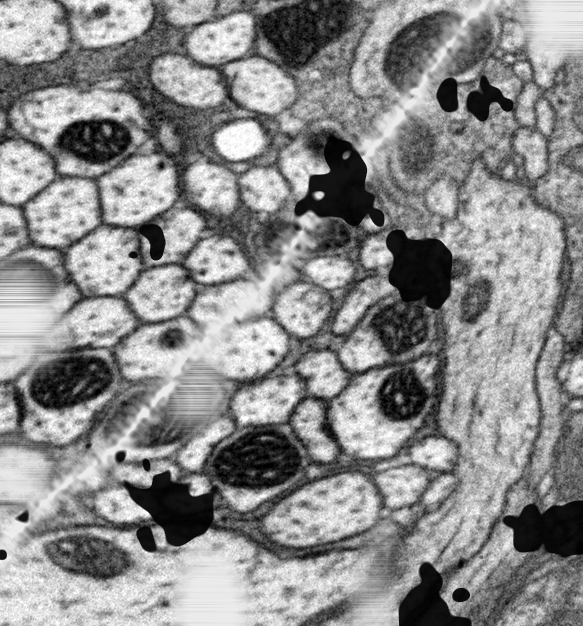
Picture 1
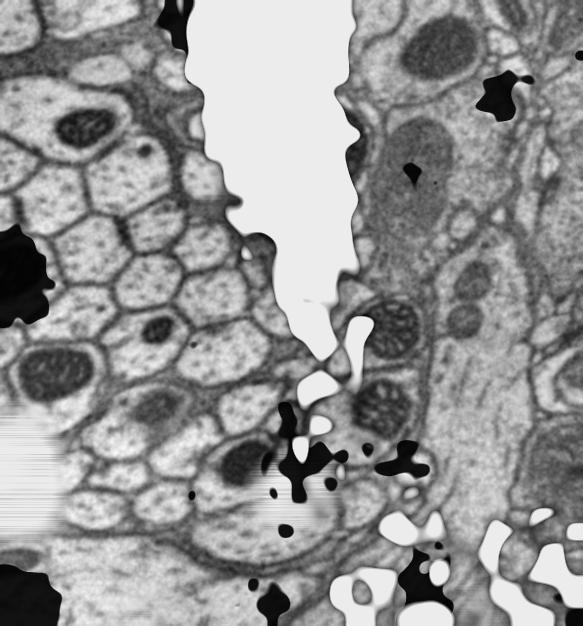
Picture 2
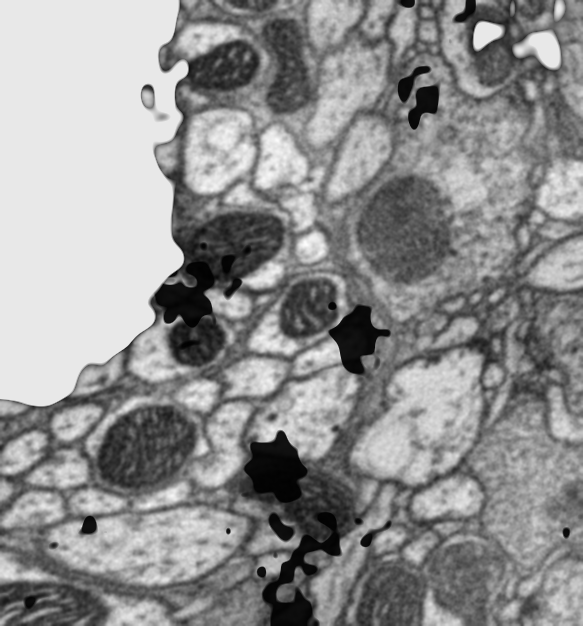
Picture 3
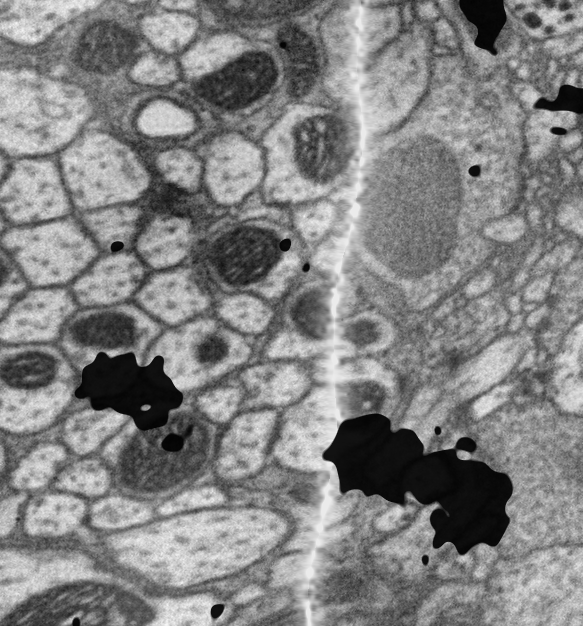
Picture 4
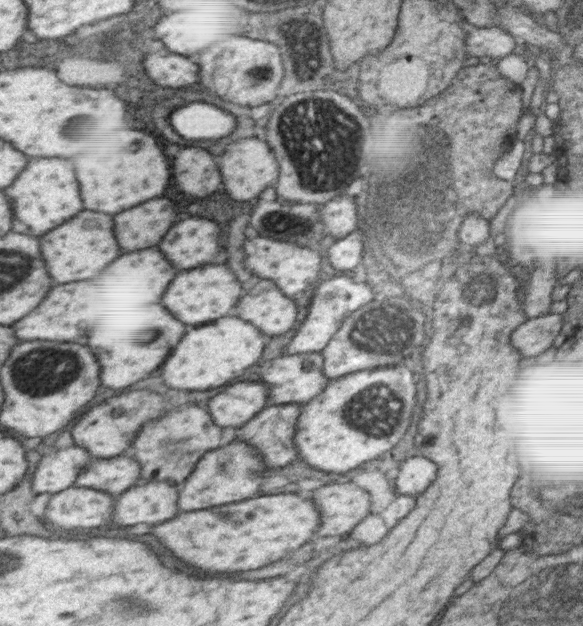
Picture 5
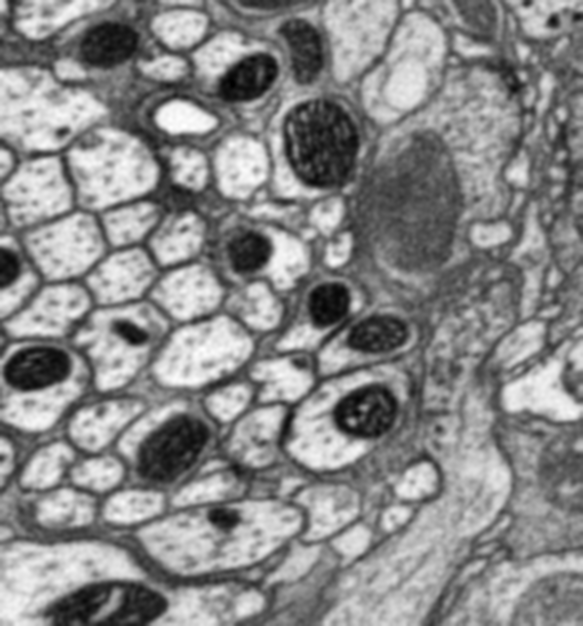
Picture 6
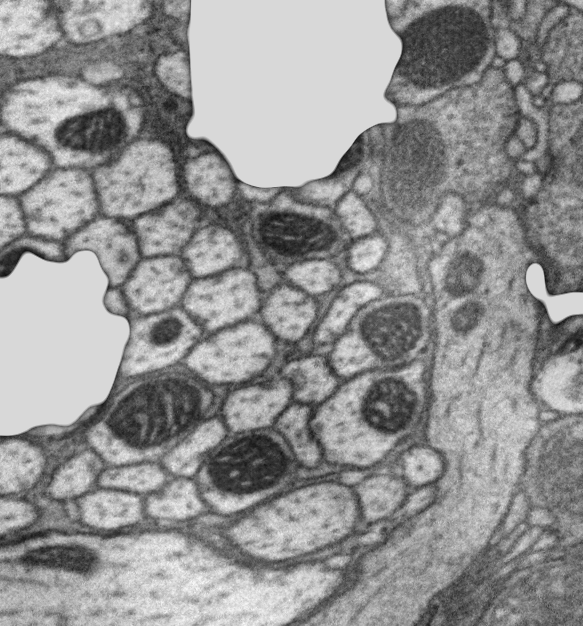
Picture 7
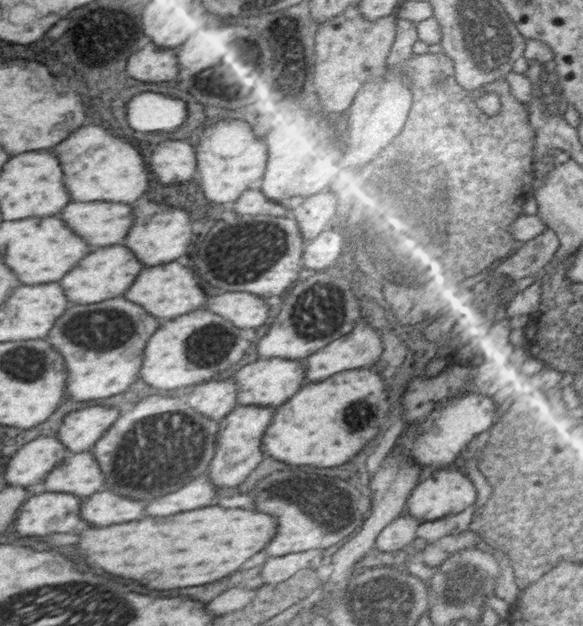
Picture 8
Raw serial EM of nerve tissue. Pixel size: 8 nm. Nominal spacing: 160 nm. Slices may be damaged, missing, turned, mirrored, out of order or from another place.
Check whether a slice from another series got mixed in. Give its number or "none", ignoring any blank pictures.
none

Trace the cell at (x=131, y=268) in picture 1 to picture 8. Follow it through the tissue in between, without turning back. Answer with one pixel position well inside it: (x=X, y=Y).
(x=39, y=250)

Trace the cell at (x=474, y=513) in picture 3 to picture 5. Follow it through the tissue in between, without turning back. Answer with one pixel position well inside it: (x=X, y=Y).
(x=414, y=478)

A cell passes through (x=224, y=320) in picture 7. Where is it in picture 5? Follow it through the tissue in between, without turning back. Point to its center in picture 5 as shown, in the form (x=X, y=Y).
(x=198, y=297)

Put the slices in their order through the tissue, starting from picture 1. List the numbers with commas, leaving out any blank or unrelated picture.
1, 7, 2, 5, 6, 4, 8, 3

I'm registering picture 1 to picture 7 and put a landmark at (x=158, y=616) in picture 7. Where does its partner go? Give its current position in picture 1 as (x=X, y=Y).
(x=163, y=611)

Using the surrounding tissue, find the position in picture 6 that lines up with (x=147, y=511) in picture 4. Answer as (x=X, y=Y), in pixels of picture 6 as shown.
(x=147, y=505)

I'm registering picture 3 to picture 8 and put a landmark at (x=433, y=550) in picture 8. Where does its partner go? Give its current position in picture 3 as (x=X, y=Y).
(x=429, y=546)

